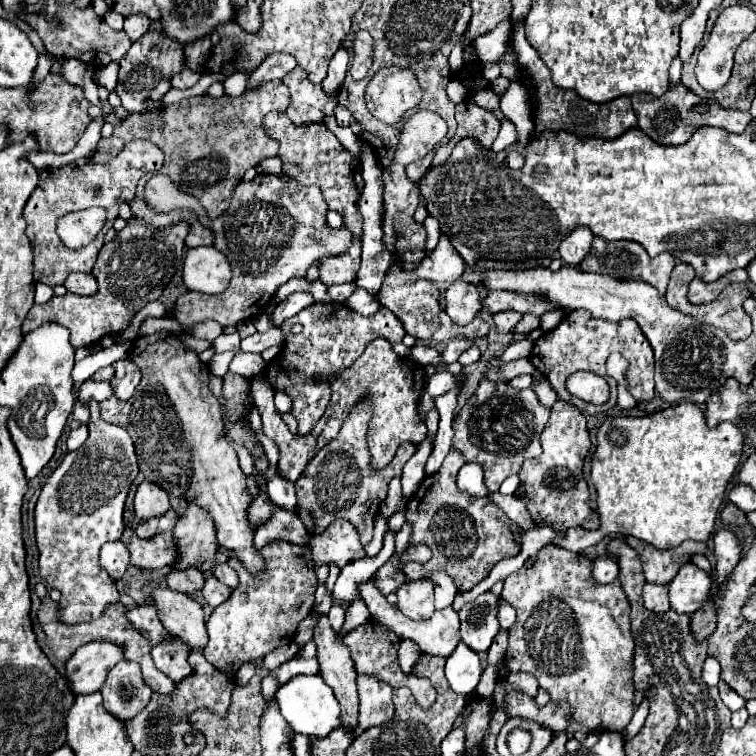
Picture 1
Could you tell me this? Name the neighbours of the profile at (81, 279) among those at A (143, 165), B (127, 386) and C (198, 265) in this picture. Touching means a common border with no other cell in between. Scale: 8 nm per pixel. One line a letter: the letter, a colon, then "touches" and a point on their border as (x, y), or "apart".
A: touches (75, 271)
B: apart
C: apart

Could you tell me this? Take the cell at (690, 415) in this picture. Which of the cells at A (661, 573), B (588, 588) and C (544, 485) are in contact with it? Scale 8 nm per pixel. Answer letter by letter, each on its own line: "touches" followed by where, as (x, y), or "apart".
A: touches (668, 549)
B: touches (564, 547)
C: touches (584, 528)

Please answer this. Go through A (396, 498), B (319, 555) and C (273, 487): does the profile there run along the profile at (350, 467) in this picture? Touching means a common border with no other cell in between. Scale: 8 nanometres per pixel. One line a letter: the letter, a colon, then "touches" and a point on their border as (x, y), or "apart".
A: touches (386, 493)
B: touches (349, 523)
C: touches (295, 495)

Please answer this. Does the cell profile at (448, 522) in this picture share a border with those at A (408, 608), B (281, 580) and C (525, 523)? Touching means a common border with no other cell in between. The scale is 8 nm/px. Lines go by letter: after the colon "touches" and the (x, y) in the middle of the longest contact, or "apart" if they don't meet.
A: touches (418, 579)
B: apart
C: touches (505, 515)

